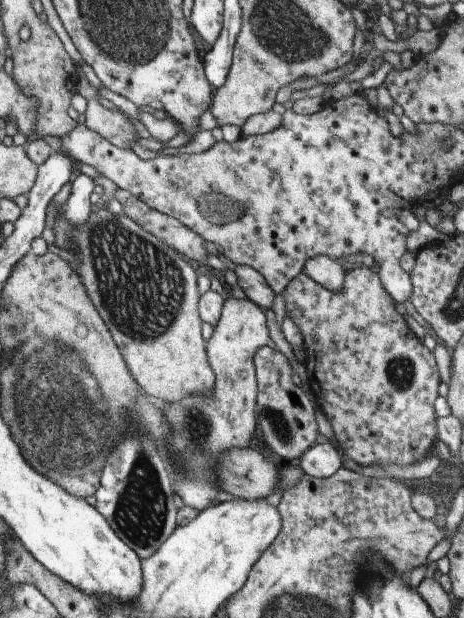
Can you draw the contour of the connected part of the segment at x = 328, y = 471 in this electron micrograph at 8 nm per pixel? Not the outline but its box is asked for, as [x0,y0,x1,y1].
[296,439,342,478]

